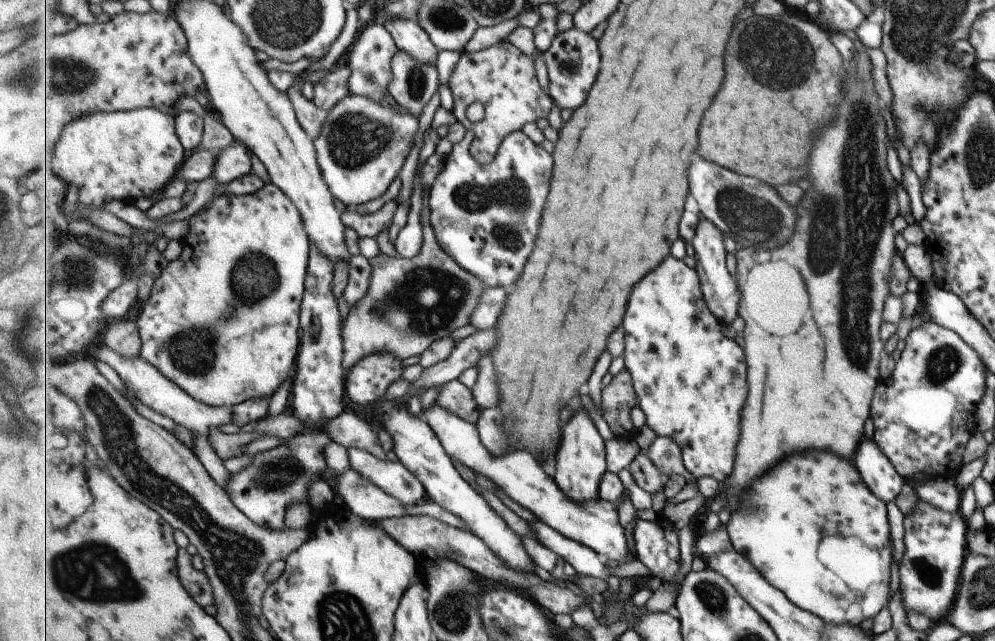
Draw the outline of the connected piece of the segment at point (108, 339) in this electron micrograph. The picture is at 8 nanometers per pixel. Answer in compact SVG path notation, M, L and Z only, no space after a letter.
M133 320L110 322L103 336L103 344L117 355L126 358L139 357L142 352L142 334L137 322Z

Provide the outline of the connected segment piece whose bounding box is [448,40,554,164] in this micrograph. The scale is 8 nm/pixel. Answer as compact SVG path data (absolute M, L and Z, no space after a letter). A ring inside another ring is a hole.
M508 40L479 52L463 52L448 87L454 96L453 114L467 131L475 134L470 152L482 164L496 160L498 147L509 134L522 131L525 124L548 119L554 108L553 98L539 83L532 58ZM473 102L480 102L484 107L485 116L480 122L471 122L467 118L467 108Z

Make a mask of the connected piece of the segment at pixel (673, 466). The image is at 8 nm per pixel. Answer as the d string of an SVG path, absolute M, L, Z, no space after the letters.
M663 436L651 442L643 454L655 464L655 468L661 472L661 482L666 483L671 474L681 475L688 483L692 483L699 490L696 480L684 467L680 448L673 439Z

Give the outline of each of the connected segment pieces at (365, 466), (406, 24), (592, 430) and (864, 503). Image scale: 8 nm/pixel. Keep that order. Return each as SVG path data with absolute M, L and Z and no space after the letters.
M347 447L350 466L379 486L386 494L397 498L404 506L419 504L427 498L427 490L421 480L408 470L399 458L396 462L375 457L371 452Z
M389 18L385 26L400 50L427 65L438 62L440 51L431 41L429 34L415 20Z
M579 410L575 418L563 430L563 442L557 452L555 482L565 492L566 498L578 504L599 499L603 476L608 472L606 442L585 410Z
M805 452L803 456L793 456L787 458L783 464L773 468L773 472L765 474L761 480L755 480L751 492L743 498L743 504L733 514L727 523L728 534L734 550L745 556L758 570L763 572L763 576L769 578L775 588L785 590L787 598L795 604L799 604L803 610L819 616L827 624L859 624L866 618L873 619L886 604L889 598L890 566L892 562L892 543L890 542L889 522L886 514L886 506L878 500L863 482L857 468L852 462L835 458L829 452Z

